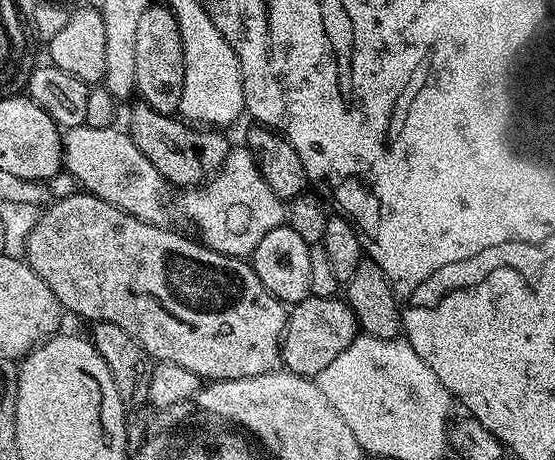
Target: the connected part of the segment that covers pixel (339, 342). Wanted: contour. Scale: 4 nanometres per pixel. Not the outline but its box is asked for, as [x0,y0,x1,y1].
[281,294,358,377]

